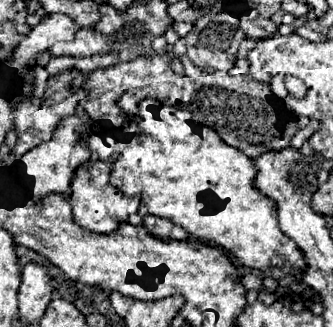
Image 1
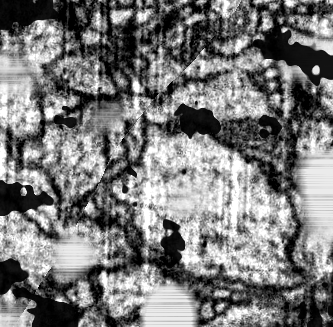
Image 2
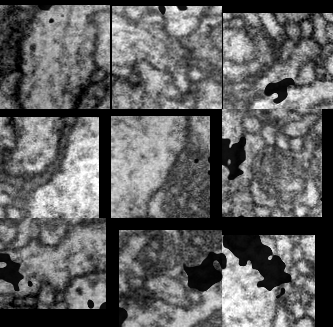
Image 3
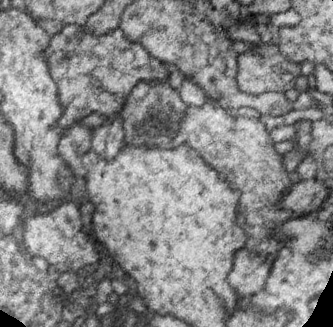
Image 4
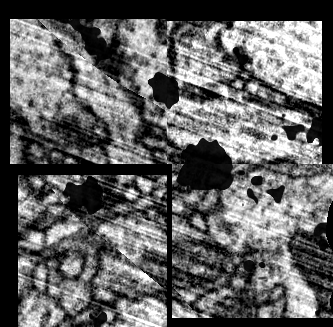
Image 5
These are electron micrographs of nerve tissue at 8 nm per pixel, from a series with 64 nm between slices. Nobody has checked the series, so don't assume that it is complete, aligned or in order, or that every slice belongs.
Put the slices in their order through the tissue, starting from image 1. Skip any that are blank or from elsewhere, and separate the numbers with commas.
1, 5, 3, 2, 4

